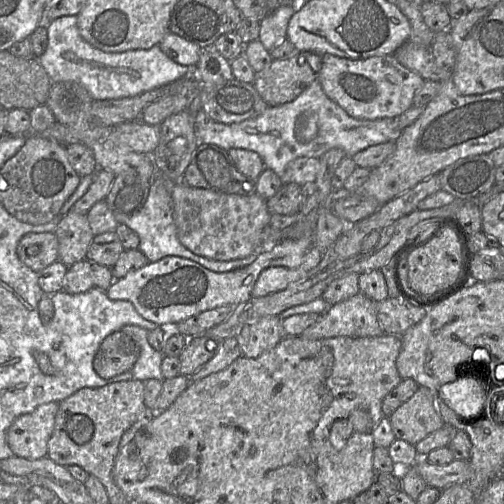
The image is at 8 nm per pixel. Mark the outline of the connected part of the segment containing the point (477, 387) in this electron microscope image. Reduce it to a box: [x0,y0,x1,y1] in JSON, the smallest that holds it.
[439,372,488,418]

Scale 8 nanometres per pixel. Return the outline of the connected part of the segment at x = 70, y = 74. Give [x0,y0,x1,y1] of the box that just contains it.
[37,15,192,100]

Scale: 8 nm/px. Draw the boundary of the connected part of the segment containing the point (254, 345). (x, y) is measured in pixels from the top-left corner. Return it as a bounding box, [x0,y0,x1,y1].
[235,315,285,358]

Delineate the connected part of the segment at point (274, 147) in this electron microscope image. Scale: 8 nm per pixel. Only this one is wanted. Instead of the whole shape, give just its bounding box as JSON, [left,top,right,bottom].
[195,79,402,177]

